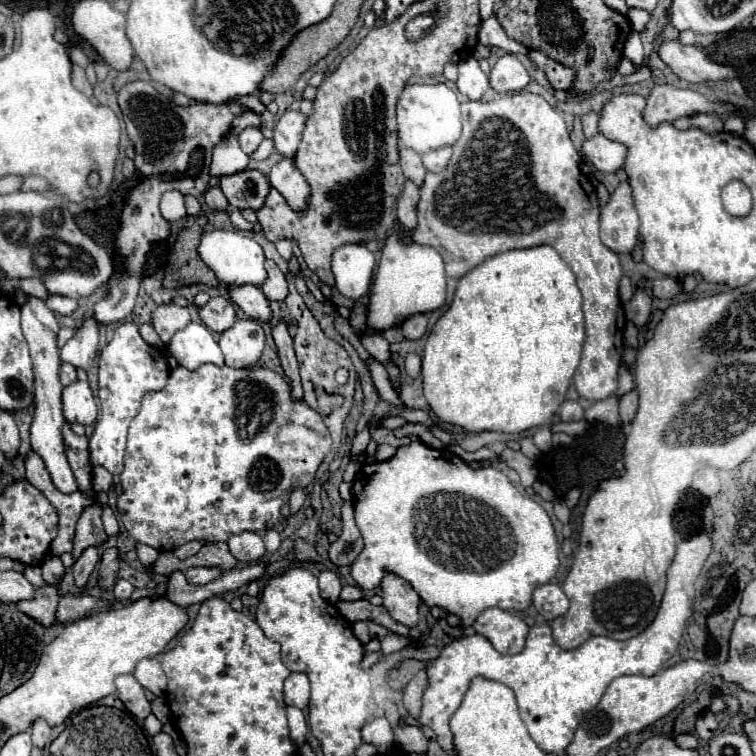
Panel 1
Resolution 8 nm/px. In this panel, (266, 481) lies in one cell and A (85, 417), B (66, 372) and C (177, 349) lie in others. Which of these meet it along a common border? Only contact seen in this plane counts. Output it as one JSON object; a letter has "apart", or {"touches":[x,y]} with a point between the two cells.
{"A":"apart","B":"apart","C":{"touches":[201,364]}}

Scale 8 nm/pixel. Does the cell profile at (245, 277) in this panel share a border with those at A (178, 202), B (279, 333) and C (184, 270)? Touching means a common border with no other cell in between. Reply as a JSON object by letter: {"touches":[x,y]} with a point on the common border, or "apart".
{"A":"apart","B":"apart","C":{"touches":[203,261]}}

